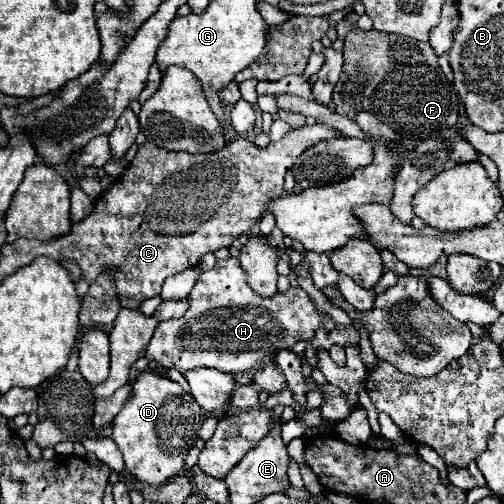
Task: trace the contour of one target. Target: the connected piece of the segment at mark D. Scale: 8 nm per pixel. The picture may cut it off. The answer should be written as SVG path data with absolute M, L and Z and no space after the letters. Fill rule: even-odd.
M152 370L138 372L132 384L132 396L124 402L122 410L114 418L112 440L118 444L126 470L146 484L164 484L174 474L182 472L188 450L198 440L202 422L202 408L184 392L184 388Z

